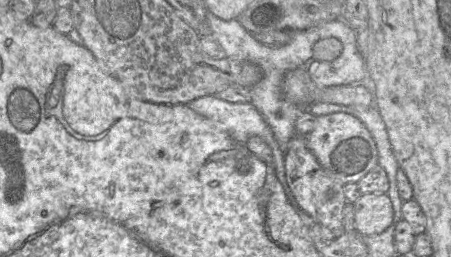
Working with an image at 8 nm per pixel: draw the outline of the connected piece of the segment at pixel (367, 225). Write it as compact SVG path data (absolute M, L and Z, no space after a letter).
M362 194L353 204L354 229L361 236L378 235L393 221L394 211L387 194Z

